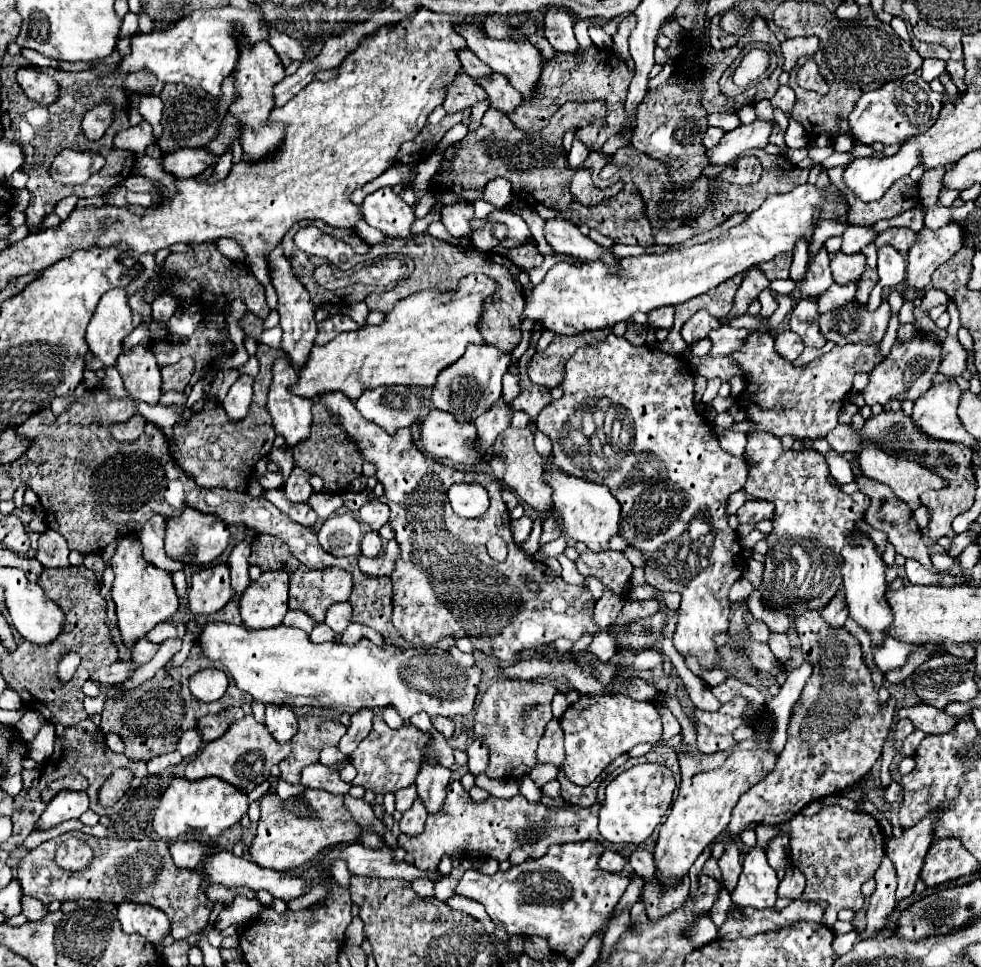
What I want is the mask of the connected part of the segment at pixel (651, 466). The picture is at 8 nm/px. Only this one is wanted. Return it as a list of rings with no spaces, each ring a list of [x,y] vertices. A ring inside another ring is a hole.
[[[610,334],[598,346],[586,346],[574,352],[574,356],[566,362],[566,374],[560,386],[564,390],[562,398],[544,406],[536,418],[538,428],[544,434],[548,434],[552,440],[554,464],[558,464],[558,468],[566,470],[568,474],[574,474],[578,478],[588,478],[596,484],[604,484],[610,488],[610,492],[616,496],[616,500],[622,506],[618,534],[630,546],[642,552],[642,558],[646,562],[646,568],[644,568],[646,582],[656,586],[658,590],[682,594],[682,604],[678,612],[680,618],[672,638],[674,648],[678,650],[682,658],[686,656],[698,658],[702,672],[716,668],[722,662],[720,662],[718,646],[714,638],[718,634],[726,634],[728,630],[728,616],[730,616],[728,590],[742,576],[746,566],[746,560],[738,542],[738,534],[728,526],[728,520],[726,520],[728,518],[726,498],[728,494],[744,488],[744,482],[748,478],[746,464],[742,462],[742,458],[736,458],[720,448],[718,438],[710,434],[712,430],[710,424],[706,424],[704,416],[696,412],[694,374],[680,356],[672,356],[662,350],[654,350],[650,346],[632,346],[626,338],[616,338],[614,334]],[[596,398],[608,398],[610,402],[614,402],[616,406],[622,406],[628,412],[626,440],[622,434],[624,430],[616,432],[620,436],[614,436],[614,444],[612,444],[614,454],[608,450],[606,444],[588,444],[588,438],[584,436],[580,426],[580,410],[582,410],[580,404],[584,400],[586,400],[584,404],[592,404],[592,400]],[[620,458],[622,458],[620,466],[606,466]],[[574,460],[582,460],[584,466],[574,466]]]

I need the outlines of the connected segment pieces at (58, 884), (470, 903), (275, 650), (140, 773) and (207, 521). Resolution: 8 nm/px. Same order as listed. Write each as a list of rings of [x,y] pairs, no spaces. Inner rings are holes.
[[[92,838],[94,858],[78,872],[68,872],[54,862],[58,840],[42,842],[38,848],[30,850],[18,866],[18,882],[26,896],[38,898],[44,904],[52,900],[98,900],[118,904],[122,900],[144,902],[160,908],[172,922],[172,936],[176,940],[186,938],[192,932],[202,930],[208,924],[210,906],[202,898],[202,874],[198,870],[178,870],[168,854],[166,840],[142,838],[142,840],[112,840],[112,838]],[[156,844],[164,844],[164,856],[158,854]],[[168,874],[168,876],[164,876]]]
[[[456,894],[456,896],[452,896],[452,898],[448,900],[448,906],[454,908],[454,910],[462,910],[462,912],[472,914],[474,918],[478,918],[478,920],[486,926],[486,932],[490,934],[490,938],[494,938],[494,922],[490,920],[490,916],[486,914],[486,910],[484,910],[484,906],[482,906],[480,902]]]
[[[208,622],[200,630],[196,642],[202,648],[202,654],[222,666],[234,680],[236,686],[242,692],[248,692],[254,700],[260,700],[262,704],[288,704],[288,706],[322,706],[322,708],[334,708],[338,710],[336,716],[342,712],[354,714],[360,708],[386,708],[394,706],[398,714],[408,720],[416,712],[426,712],[430,716],[466,716],[474,708],[474,700],[478,694],[480,684],[480,668],[464,668],[454,658],[436,648],[436,646],[424,646],[424,648],[398,648],[398,646],[384,646],[378,648],[370,640],[362,640],[354,646],[346,646],[342,642],[332,644],[314,644],[306,632],[298,628],[288,626],[276,626],[268,630],[250,630],[236,624],[224,624],[224,622]]]
[[[126,758],[126,766],[122,766],[130,769],[133,773],[134,780],[129,788],[129,790],[134,790],[142,784],[142,780],[148,776],[147,772],[147,762],[145,761],[131,761]]]
[[[186,506],[180,516],[174,516],[166,524],[166,554],[174,560],[186,562],[190,566],[208,566],[212,564],[228,546],[230,530],[228,524],[222,522],[216,514],[204,514],[200,510],[194,510],[192,506]]]

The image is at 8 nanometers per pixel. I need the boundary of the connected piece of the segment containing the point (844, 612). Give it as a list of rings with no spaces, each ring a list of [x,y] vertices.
[[[844,588],[838,590],[838,596],[820,614],[830,626],[836,626],[836,628],[844,626],[844,622],[848,618],[848,606],[846,606],[846,598],[844,598]]]

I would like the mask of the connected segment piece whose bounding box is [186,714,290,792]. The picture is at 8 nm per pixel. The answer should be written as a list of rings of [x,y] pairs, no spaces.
[[[252,714],[244,716],[242,720],[236,720],[228,726],[224,736],[208,742],[200,754],[196,754],[186,764],[186,778],[188,780],[200,780],[206,776],[218,776],[236,788],[242,788],[242,792],[252,792],[258,784],[262,784],[270,776],[270,768],[276,766],[280,760],[284,760],[290,754],[290,742],[280,744],[270,736],[264,724],[258,724]]]

